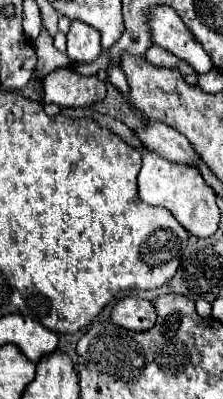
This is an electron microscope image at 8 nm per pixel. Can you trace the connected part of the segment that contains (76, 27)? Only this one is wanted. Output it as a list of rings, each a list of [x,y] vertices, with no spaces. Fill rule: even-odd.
[[[72,20],[70,32],[68,32],[68,58],[80,64],[80,62],[92,62],[98,56],[100,56],[98,30],[80,20]]]

